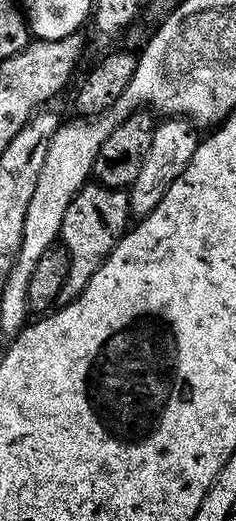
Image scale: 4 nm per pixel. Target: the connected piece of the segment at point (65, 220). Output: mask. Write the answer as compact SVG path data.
M89 183L76 192L74 199L70 199L70 207L66 207L66 215L62 217L58 238L59 244L64 245L70 255L70 272L66 274L66 283L62 283L62 291L58 291L60 305L69 305L78 295L82 295L94 271L102 267L104 260L111 255L129 228L130 210L128 195L124 189L111 189L109 185Z

